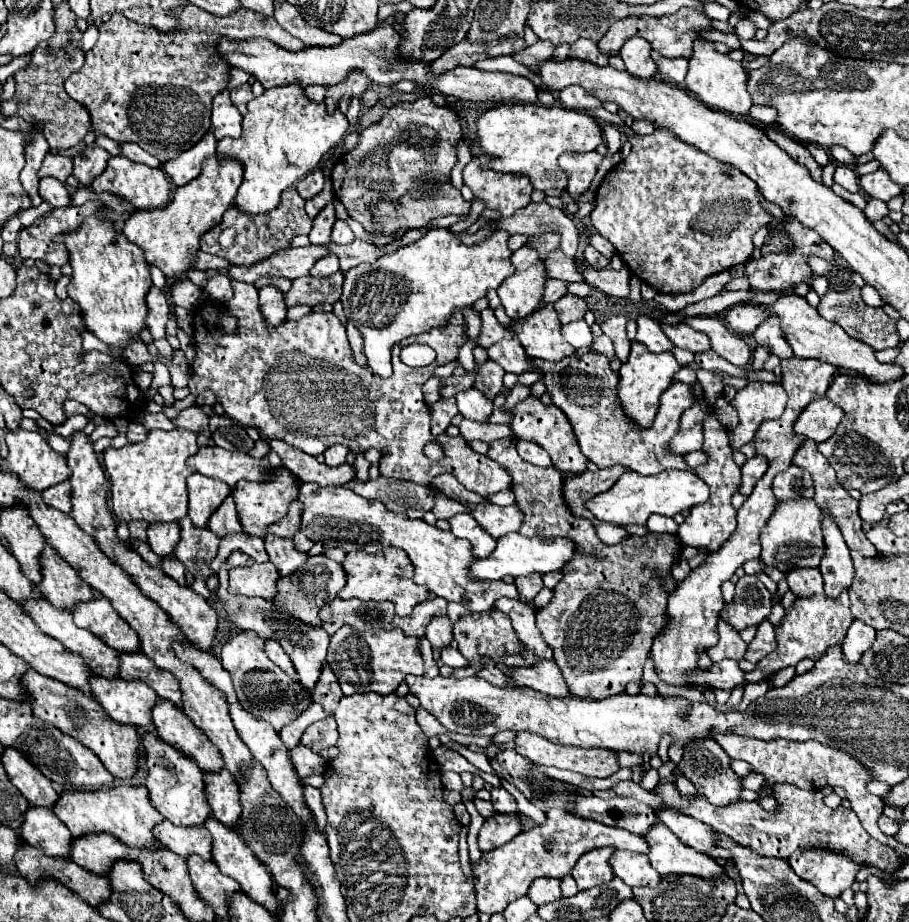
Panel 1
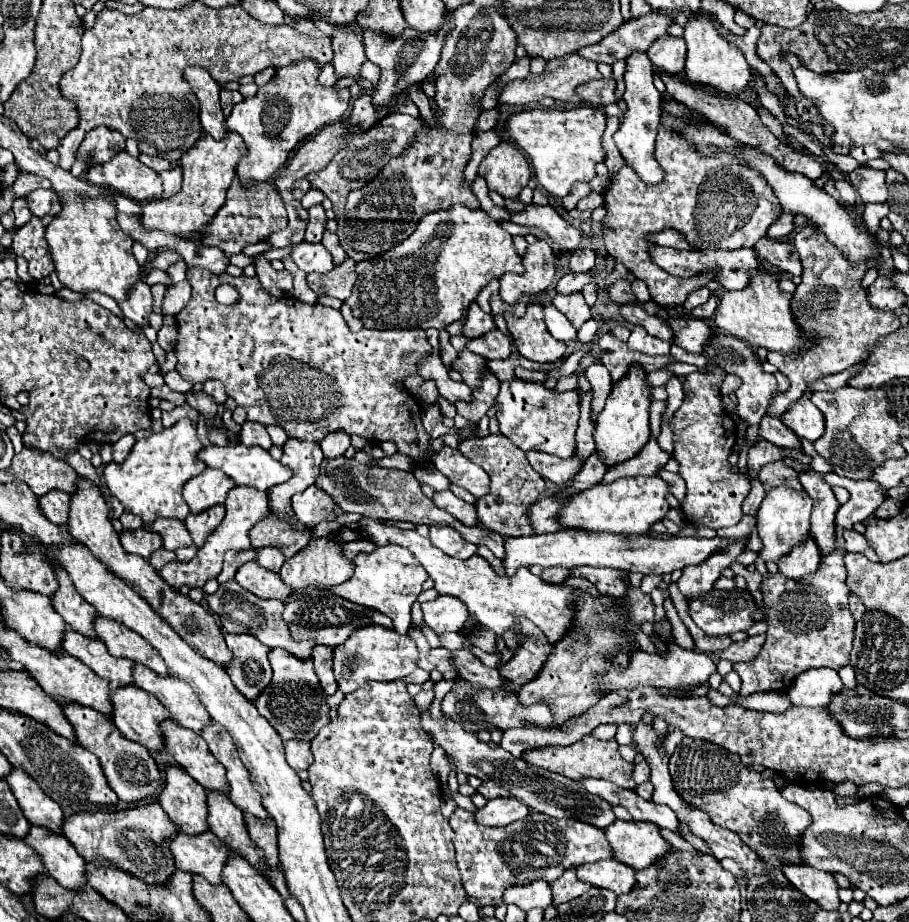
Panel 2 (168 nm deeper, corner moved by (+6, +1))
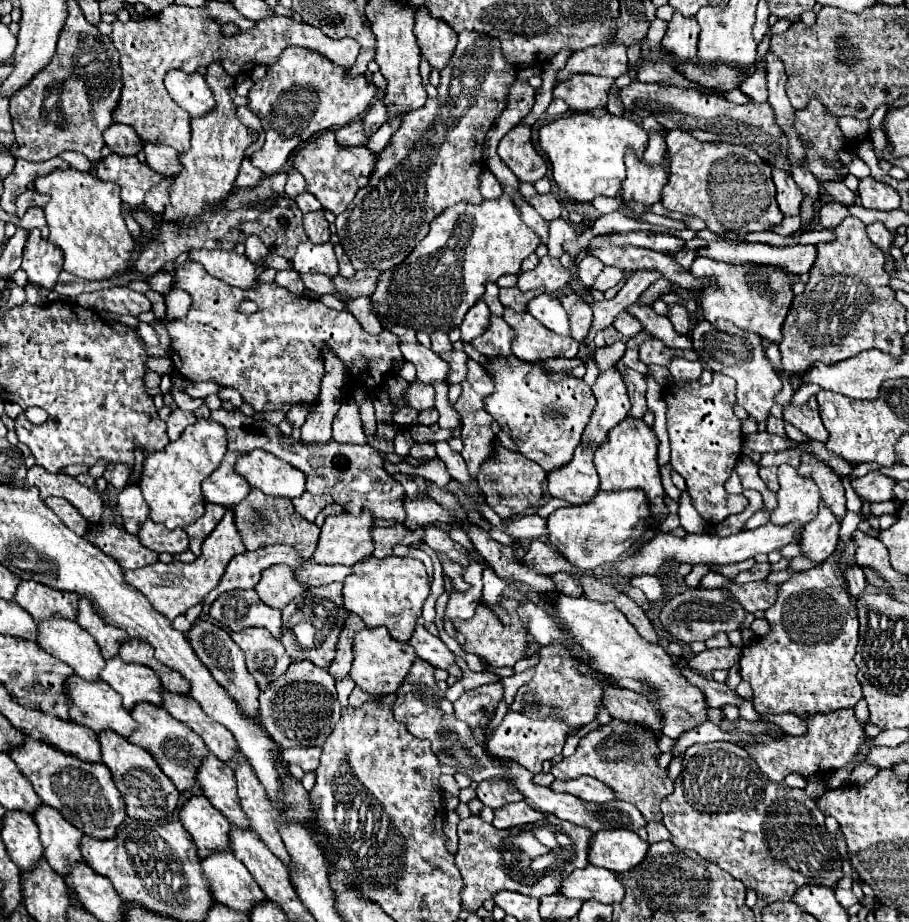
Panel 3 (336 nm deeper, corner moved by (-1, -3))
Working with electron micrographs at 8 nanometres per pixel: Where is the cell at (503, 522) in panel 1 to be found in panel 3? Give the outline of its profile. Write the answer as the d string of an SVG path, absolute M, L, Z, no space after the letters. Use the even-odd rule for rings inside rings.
M431 498L405 500L403 508L407 512L407 522L403 522L403 526L407 530L417 530L417 528L425 528L427 524L433 524L433 522L449 522L451 520L451 514L445 512Z

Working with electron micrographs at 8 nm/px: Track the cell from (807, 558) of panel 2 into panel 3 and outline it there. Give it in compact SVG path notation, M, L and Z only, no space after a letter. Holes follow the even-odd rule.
M821 500L817 518L811 520L811 524L807 524L807 528L803 528L805 532L803 532L801 548L803 548L805 556L815 562L825 562L837 546L839 528L841 528L841 522L835 520L835 514Z

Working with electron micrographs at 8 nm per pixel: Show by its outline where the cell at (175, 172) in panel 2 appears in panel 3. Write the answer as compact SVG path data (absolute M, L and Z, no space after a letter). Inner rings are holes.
M165 178L155 188L151 188L151 192L147 192L147 198L143 200L143 208L147 208L147 212L151 212L151 214L161 216L163 208L167 206L167 200L169 200L169 196L167 196L169 186L171 186L171 182Z

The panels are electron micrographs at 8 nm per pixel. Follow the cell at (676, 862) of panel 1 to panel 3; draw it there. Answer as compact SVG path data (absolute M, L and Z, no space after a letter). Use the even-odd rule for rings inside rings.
M603 830L595 832L589 844L589 862L611 872L629 872L647 854L649 844L635 832Z

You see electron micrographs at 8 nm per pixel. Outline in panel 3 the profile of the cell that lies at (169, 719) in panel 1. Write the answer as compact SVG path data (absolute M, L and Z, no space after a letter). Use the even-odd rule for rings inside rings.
M209 754L197 774L197 780L199 780L199 786L203 788L203 794L209 798L209 802L233 826L239 826L243 830L249 828L249 820L239 806L235 772L229 766L225 766L221 760L217 760L213 754Z

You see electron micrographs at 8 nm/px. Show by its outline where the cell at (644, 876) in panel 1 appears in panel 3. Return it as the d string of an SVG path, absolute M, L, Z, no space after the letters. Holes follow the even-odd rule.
M593 864L571 872L559 888L559 894L569 900L597 900L603 904L623 900L623 892L623 884L617 880L615 872Z

